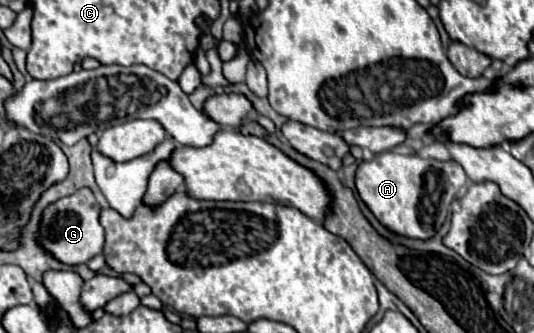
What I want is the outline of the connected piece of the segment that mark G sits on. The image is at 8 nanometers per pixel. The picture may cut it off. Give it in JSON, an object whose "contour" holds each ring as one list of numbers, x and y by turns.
{"contour":[[81,187,73,195,63,197,57,203,51,203,43,211,39,243,43,245,43,249,47,249,55,259,59,259,65,265,87,263,91,257,103,251,103,243,105,243,105,231,99,223,99,213,101,213,101,205,97,203,93,191]]}

